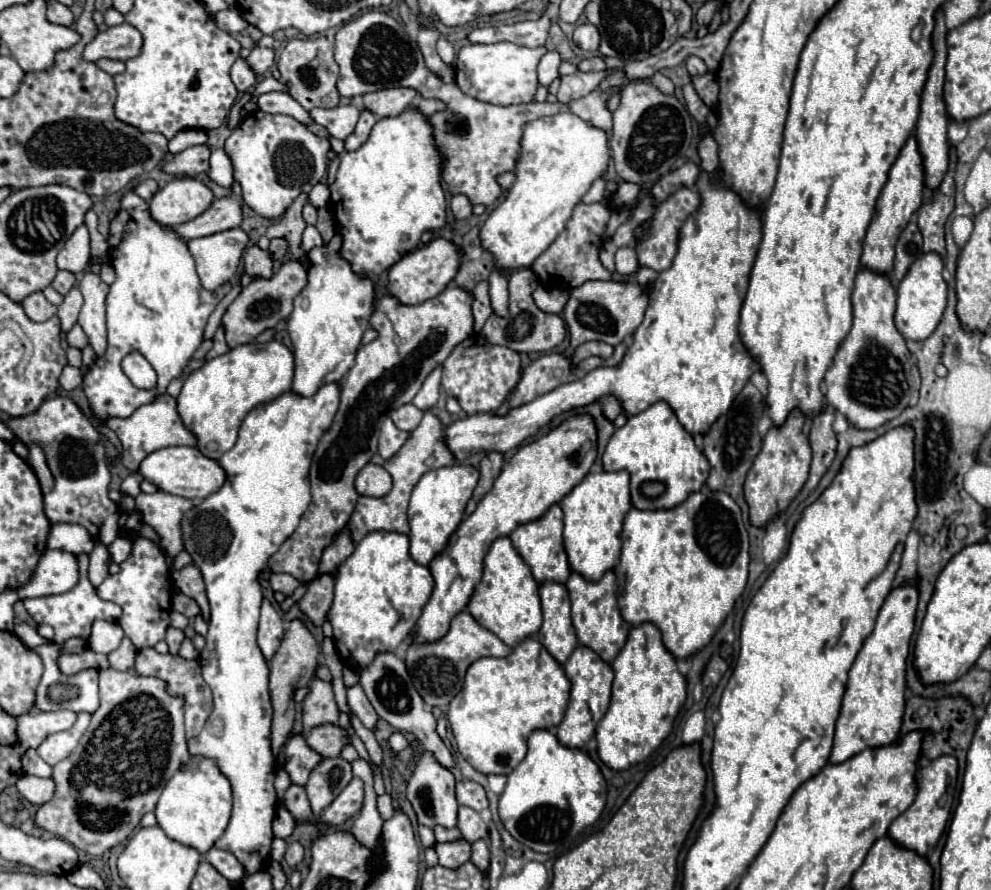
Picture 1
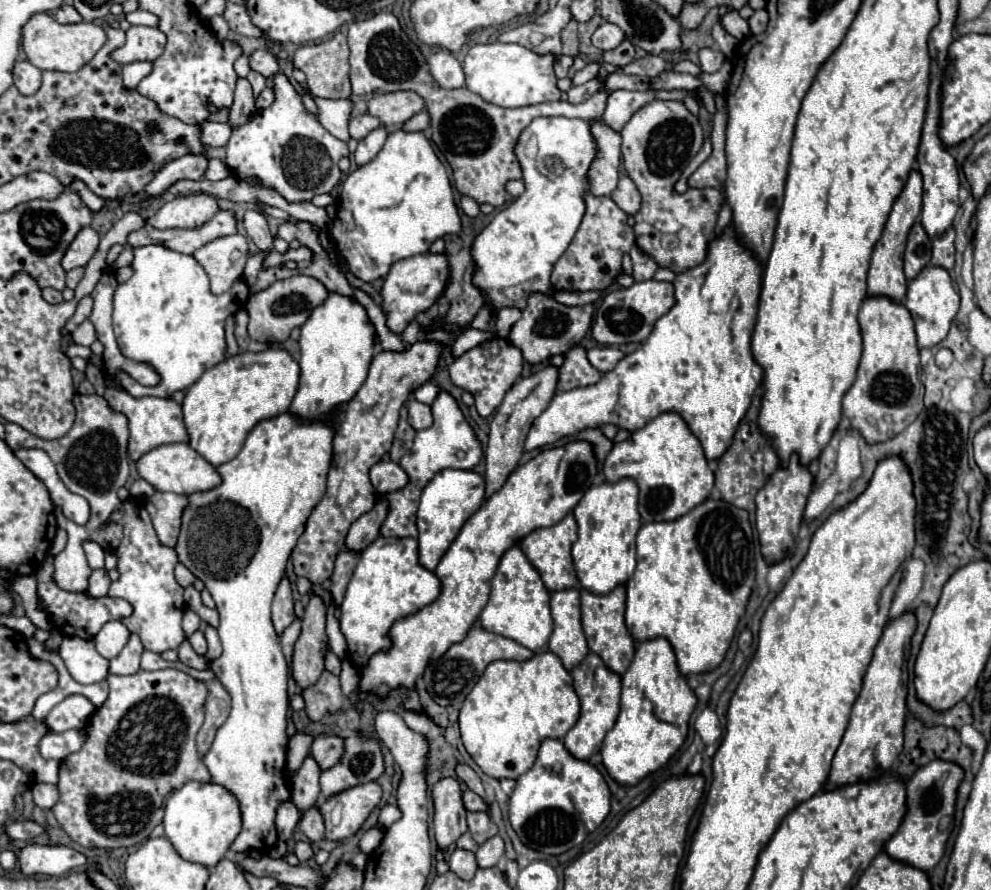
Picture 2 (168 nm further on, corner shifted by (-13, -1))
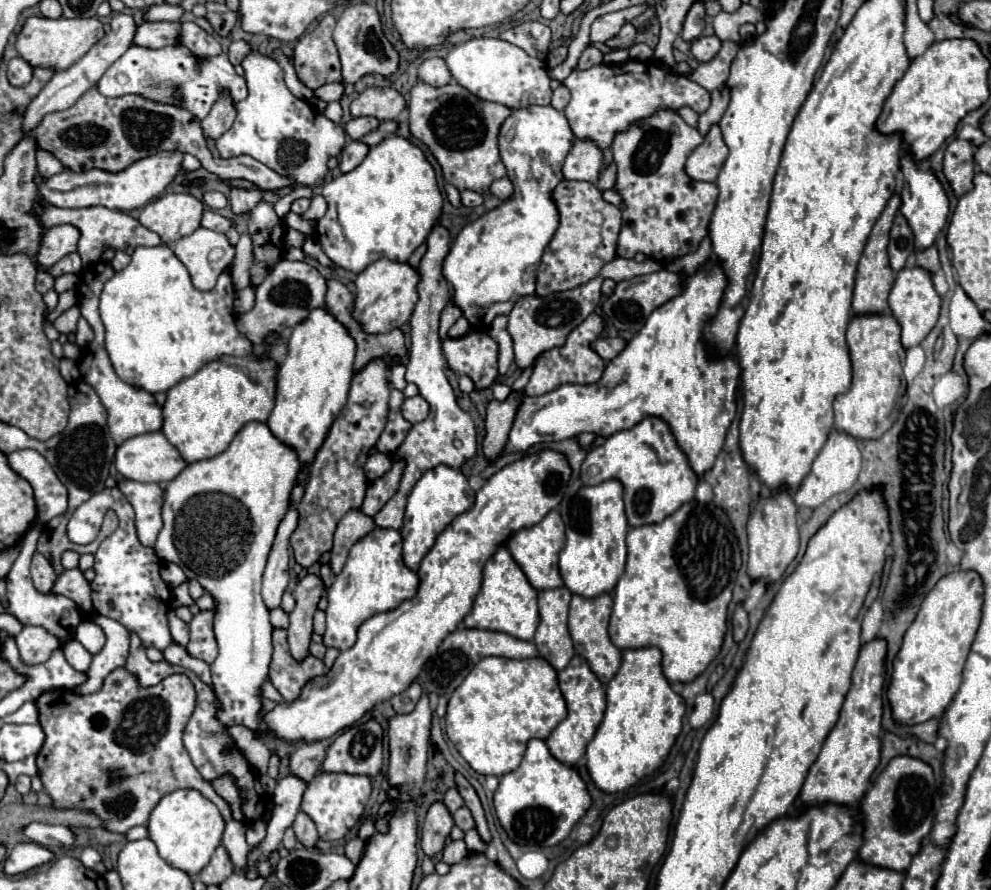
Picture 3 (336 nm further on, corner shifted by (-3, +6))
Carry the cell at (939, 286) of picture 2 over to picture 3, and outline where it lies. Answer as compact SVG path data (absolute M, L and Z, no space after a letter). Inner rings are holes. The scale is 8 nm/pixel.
M920 267L902 269L896 275L894 287L892 287L890 297L888 297L888 305L890 305L890 311L892 311L894 319L898 321L900 329L902 329L902 345L904 345L904 349L920 345L920 341L936 325L938 313L940 313L940 297L936 293L934 285L932 285L930 273L924 273L924 269L920 269Z

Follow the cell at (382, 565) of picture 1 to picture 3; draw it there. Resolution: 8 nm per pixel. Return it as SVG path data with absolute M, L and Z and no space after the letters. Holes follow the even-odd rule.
M376 527L362 541L352 545L344 569L336 575L336 581L328 589L326 607L326 633L324 645L350 649L356 641L358 625L376 613L396 609L408 597L414 597L418 589L418 575L410 571L402 561L402 537L396 529Z

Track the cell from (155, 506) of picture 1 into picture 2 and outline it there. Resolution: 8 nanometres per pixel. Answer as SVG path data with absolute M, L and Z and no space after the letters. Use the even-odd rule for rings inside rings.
M154 492L146 500L146 510L152 518L154 528L158 528L158 540L162 544L172 548L176 546L186 506L188 506L188 496L174 492Z

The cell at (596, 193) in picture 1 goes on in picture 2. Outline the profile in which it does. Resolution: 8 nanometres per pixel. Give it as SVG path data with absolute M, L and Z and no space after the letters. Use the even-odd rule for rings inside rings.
M590 122L592 136L596 138L598 158L594 160L588 178L590 178L590 192L594 196L610 196L618 184L618 166L620 166L620 132L612 130L604 122Z

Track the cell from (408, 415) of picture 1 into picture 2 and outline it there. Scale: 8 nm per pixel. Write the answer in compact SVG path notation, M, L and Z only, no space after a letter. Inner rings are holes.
M418 400L408 402L408 422L414 430L424 430L432 426L432 410L428 404L422 404Z

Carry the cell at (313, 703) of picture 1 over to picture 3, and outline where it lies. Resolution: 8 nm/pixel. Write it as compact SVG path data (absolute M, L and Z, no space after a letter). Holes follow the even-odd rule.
M274 629L272 643L274 643L274 655L272 655L268 679L284 697L284 701L294 701L300 695L304 681L324 675L326 667L322 659L316 659L312 655L306 655L302 661L296 661L288 651L284 629Z

